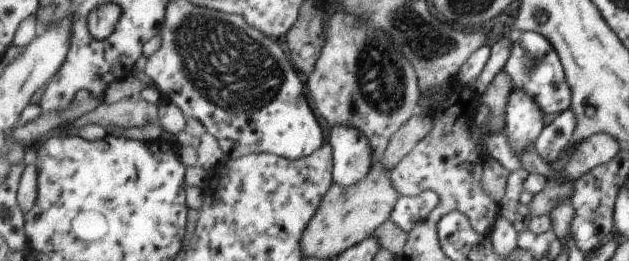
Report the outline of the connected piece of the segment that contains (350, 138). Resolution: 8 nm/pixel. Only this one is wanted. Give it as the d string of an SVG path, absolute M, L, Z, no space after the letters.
M335 126L330 131L329 143L334 155L334 183L352 186L368 176L375 163L365 133L353 126Z

